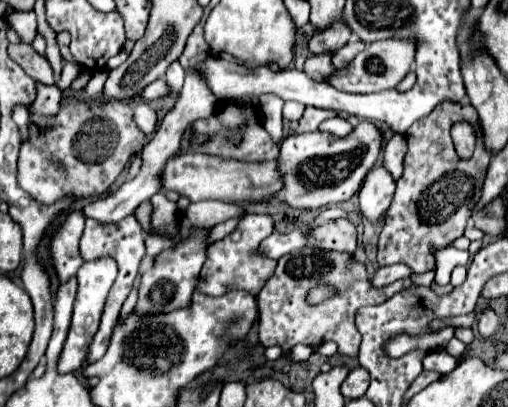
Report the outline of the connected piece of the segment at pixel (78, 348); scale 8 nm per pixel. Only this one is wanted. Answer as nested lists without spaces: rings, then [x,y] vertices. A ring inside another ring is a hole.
[[[103,256],[97,260],[89,260],[85,262],[79,272],[77,272],[77,282],[79,282],[79,290],[77,290],[77,298],[75,298],[75,308],[73,308],[73,318],[71,318],[71,326],[69,326],[69,334],[67,340],[63,344],[59,362],[57,362],[57,370],[59,374],[67,374],[67,372],[77,372],[87,358],[87,348],[91,344],[91,336],[97,332],[99,328],[99,320],[103,314],[103,306],[105,306],[105,298],[109,294],[109,288],[113,286],[117,278],[117,262],[111,256]]]

